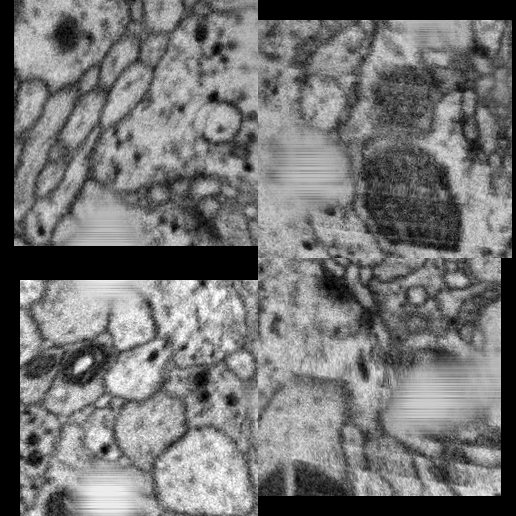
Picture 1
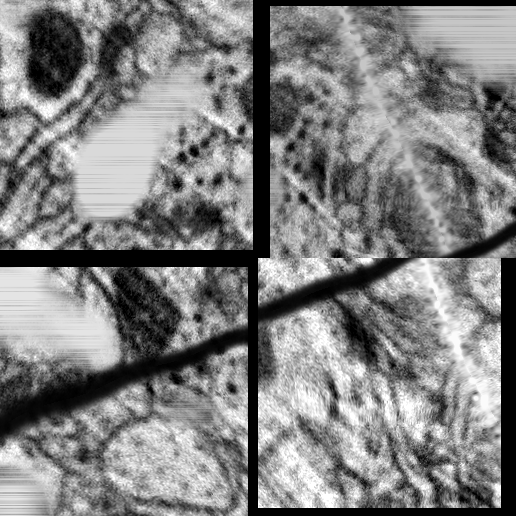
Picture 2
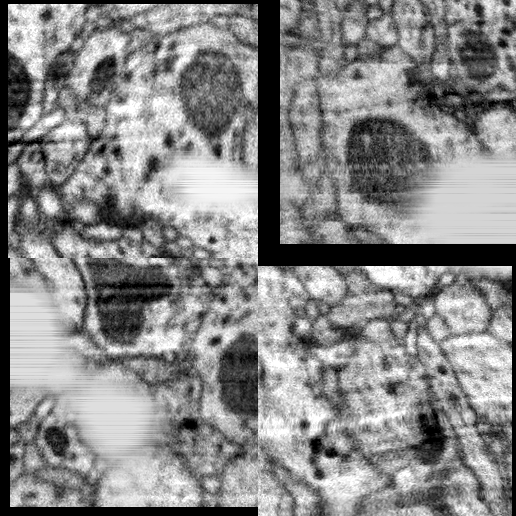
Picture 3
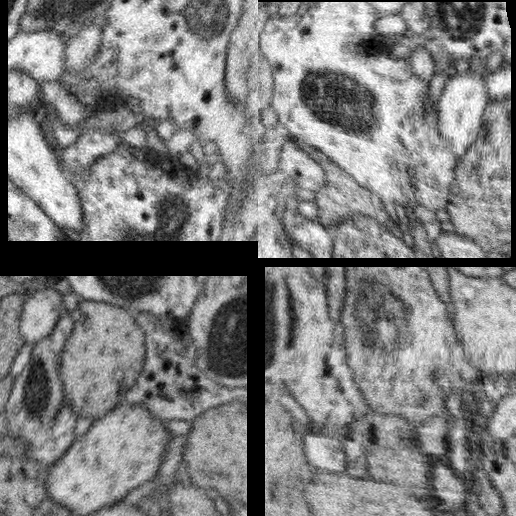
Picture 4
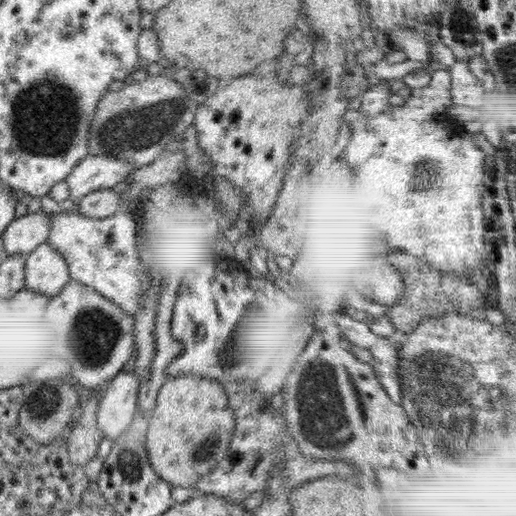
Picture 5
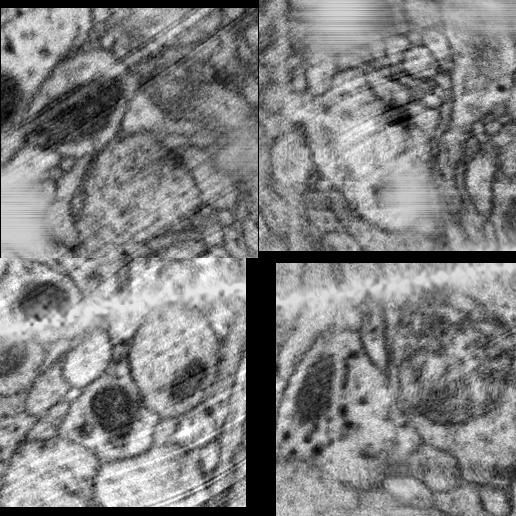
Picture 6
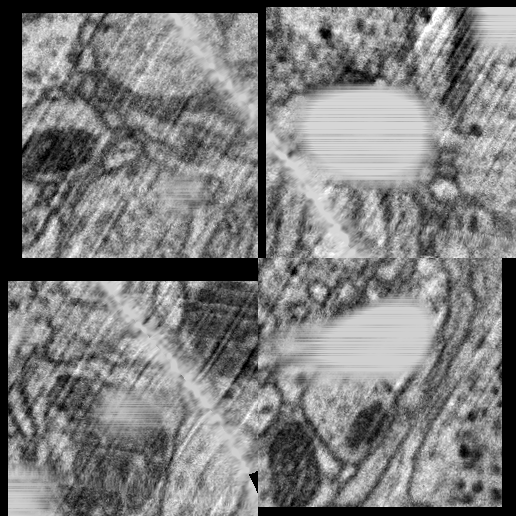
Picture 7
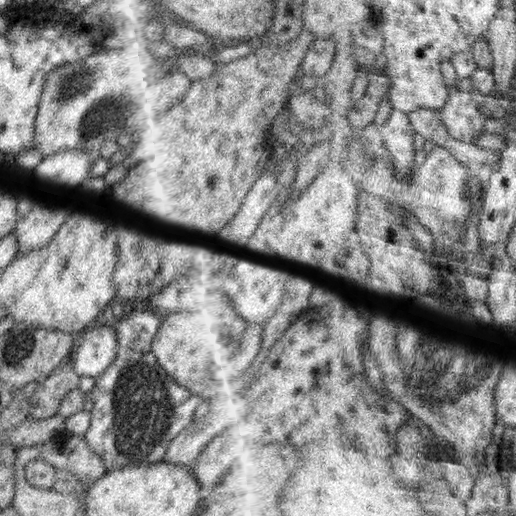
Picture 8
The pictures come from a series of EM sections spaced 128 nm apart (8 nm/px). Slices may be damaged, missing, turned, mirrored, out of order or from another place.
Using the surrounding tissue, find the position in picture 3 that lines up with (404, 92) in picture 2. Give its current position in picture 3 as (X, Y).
(350, 67)

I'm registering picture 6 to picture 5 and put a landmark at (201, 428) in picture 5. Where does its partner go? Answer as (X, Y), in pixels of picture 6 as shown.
(182, 365)

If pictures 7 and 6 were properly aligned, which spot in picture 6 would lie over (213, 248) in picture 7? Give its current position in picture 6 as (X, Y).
(233, 195)

